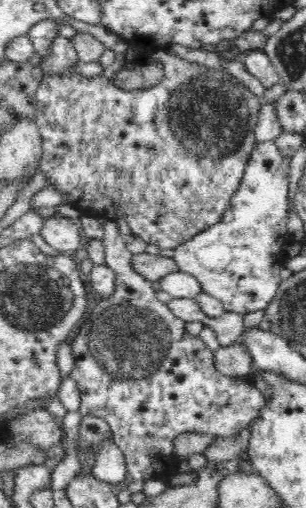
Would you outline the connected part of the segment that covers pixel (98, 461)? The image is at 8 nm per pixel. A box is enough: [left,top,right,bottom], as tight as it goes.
[91,439,127,485]

